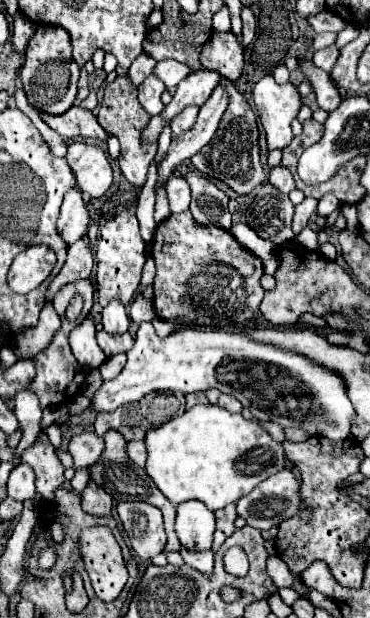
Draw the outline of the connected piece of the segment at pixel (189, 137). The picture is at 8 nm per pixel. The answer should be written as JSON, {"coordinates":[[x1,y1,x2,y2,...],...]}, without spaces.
{"coordinates":[[219,85,213,91,213,95,205,101,205,105,201,107,195,125,185,135,177,135,177,137,171,139,169,149,161,159,161,171,159,171,159,181,155,185,155,191,157,191,159,185,163,185,171,177,173,169,183,159,193,157,203,145,207,145,211,141,227,105,229,105,229,95,225,91,225,85]]}

